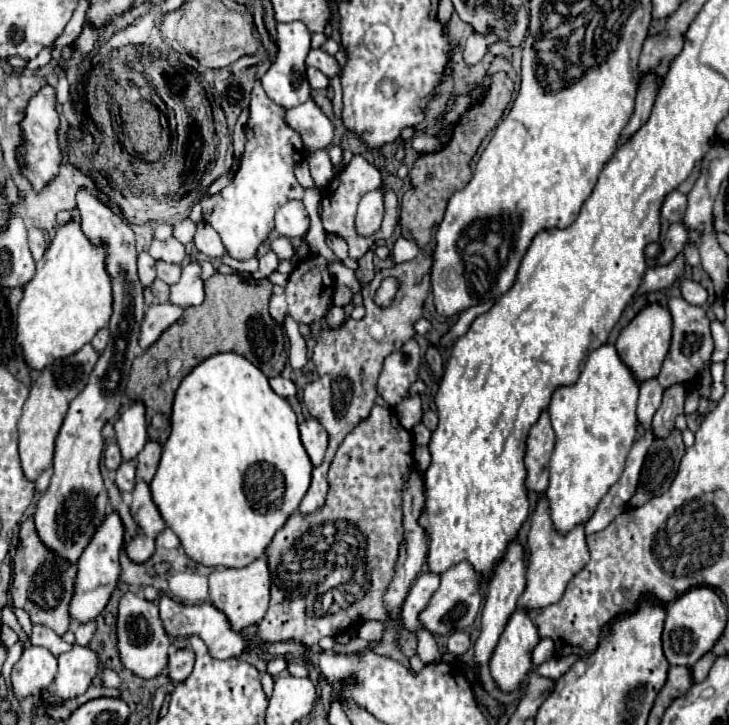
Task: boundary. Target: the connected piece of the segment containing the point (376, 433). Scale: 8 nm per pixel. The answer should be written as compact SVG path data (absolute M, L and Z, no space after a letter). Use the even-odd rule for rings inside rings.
M374 406L370 416L360 420L356 428L344 438L340 444L330 472L328 472L328 496L326 504L310 514L294 512L284 528L280 528L266 550L272 588L270 588L270 608L266 616L258 624L258 636L264 642L280 642L280 640L296 640L306 646L314 646L324 636L340 636L352 628L356 622L364 620L388 620L388 610L384 608L384 592L396 574L398 550L404 540L404 524L402 524L402 488L404 480L412 474L414 458L412 458L412 434L406 428L400 428L394 410L386 406ZM348 582L364 582L364 596L358 598L348 608L338 610L330 616L314 616L314 602L326 590L338 588Z

